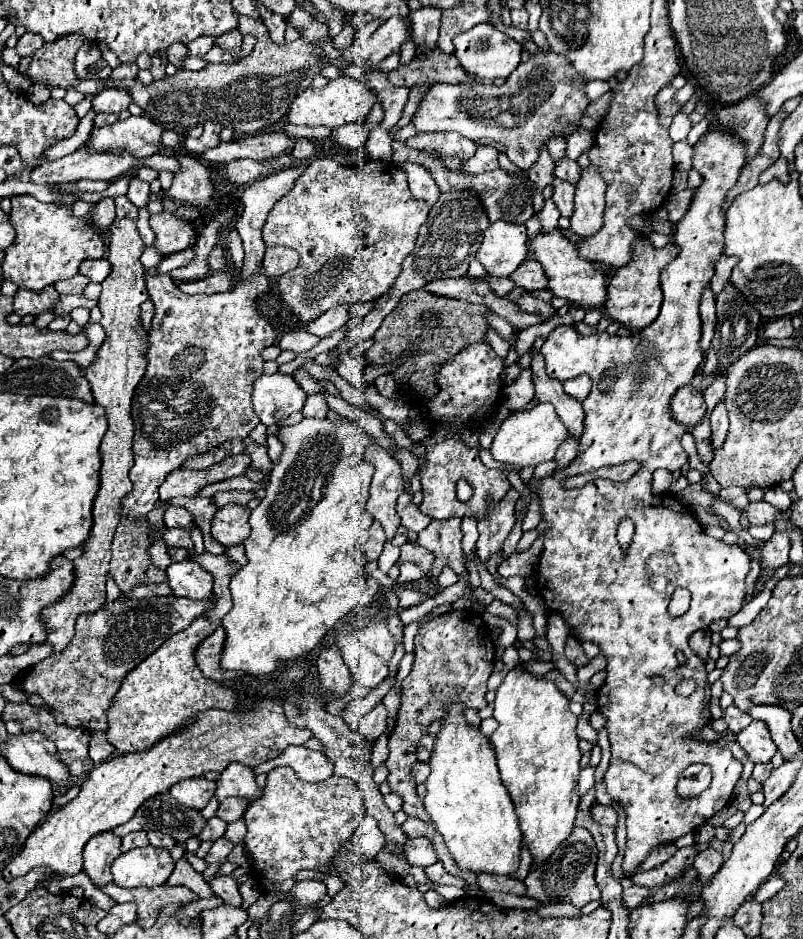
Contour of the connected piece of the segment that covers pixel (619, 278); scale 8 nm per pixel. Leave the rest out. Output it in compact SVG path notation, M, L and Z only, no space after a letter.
M640 238L632 246L634 254L632 260L618 268L616 274L608 282L608 314L612 320L632 328L634 332L650 326L662 304L662 290L660 290L660 272L662 268L678 256L678 246L668 242L664 248L654 248L648 238Z

